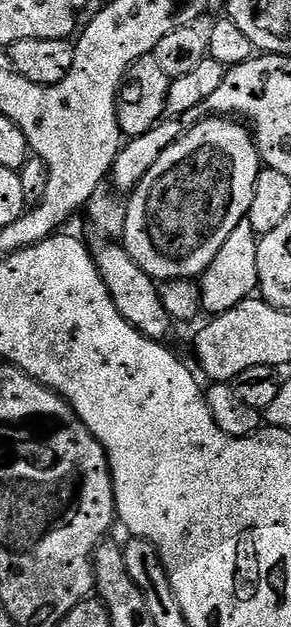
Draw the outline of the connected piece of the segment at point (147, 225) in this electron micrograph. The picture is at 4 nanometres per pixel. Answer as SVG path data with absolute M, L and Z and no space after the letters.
M212 116L207 120L203 120L201 124L196 124L186 135L175 140L166 150L162 150L158 162L154 162L154 166L150 166L150 170L140 179L139 184L137 184L136 191L131 193L124 213L122 247L128 251L130 258L137 266L142 270L146 270L146 274L157 282L163 282L165 280L196 280L203 276L204 271L214 262L218 250L222 250L226 238L230 238L230 234L234 234L236 227L247 217L248 211L250 210L250 202L254 202L254 190L256 189L261 167L260 151L256 149L255 139L251 131L239 119Z

